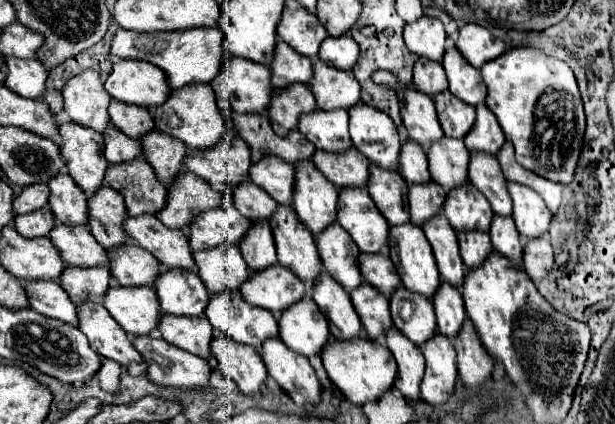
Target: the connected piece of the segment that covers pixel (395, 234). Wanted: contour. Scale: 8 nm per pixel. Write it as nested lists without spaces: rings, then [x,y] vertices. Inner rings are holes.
[[[410,222],[400,224],[398,228],[390,228],[388,246],[392,262],[394,258],[398,260],[396,268],[402,284],[412,292],[432,298],[438,290],[440,276],[430,242],[426,240],[422,228],[414,228]]]

